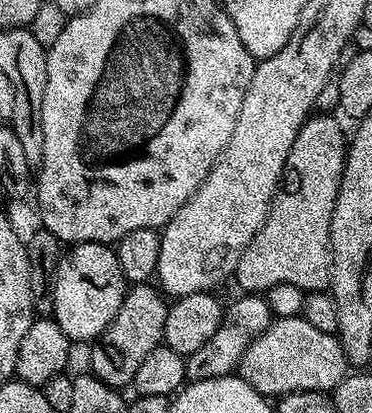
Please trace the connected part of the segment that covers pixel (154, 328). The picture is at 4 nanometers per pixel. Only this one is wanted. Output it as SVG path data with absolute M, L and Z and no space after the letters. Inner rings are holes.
M132 285L121 300L121 308L117 308L117 316L113 316L105 332L90 347L90 373L110 386L130 387L137 376L137 368L141 368L141 363L145 361L145 356L149 356L149 352L153 352L153 348L160 346L163 341L168 305L168 299L154 285Z

